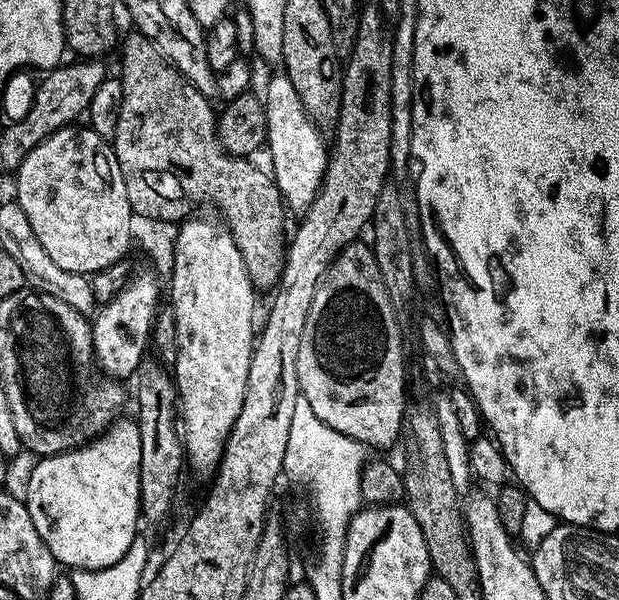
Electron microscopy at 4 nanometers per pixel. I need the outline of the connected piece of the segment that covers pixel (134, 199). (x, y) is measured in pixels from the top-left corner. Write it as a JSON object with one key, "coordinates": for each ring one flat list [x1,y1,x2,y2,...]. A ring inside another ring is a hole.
{"coordinates":[[131,32,123,42,121,81,123,95,113,149,121,176,124,177,131,213,179,224,192,217,198,206,208,202,219,209,218,217,233,236,233,244,237,244,237,252,241,252,245,272,256,291,263,292,266,286,278,286,285,257,285,234,283,238,283,230,279,227,279,221,285,215,285,203,279,196,274,177,264,167,263,171,261,167,254,166,247,158,224,154,215,134,217,114,214,109,211,111,207,103,210,102,208,95,186,82,144,34]]}

